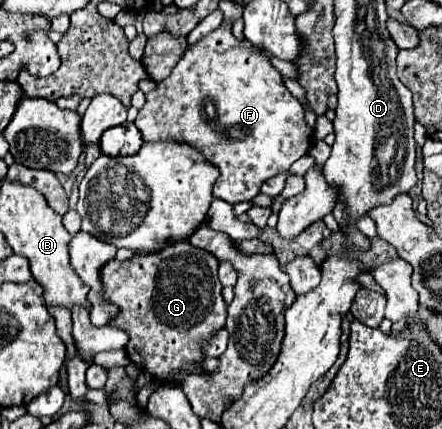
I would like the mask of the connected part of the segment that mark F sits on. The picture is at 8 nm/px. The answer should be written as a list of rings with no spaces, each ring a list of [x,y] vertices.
[[[222,21],[216,31],[210,31],[194,45],[188,45],[182,59],[174,65],[174,71],[164,81],[158,81],[154,91],[146,93],[146,103],[138,111],[134,123],[142,131],[144,141],[180,141],[200,151],[220,169],[214,197],[230,205],[254,199],[264,181],[288,171],[290,165],[304,157],[312,145],[312,129],[304,119],[302,105],[284,87],[284,81],[272,67],[266,51],[246,39],[238,41],[232,35],[230,21]]]

